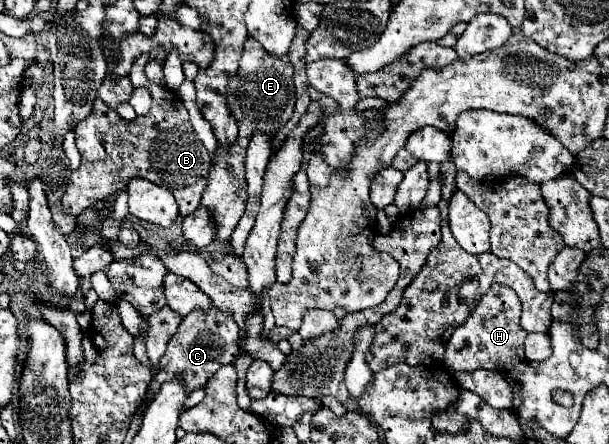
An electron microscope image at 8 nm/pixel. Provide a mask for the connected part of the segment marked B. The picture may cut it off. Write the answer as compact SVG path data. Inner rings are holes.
M150 54L140 56L134 62L130 80L132 84L150 86L150 90L166 90L166 102L162 100L162 104L154 104L146 116L138 116L133 122L122 119L102 100L96 100L92 116L88 116L88 120L82 120L74 130L82 164L78 170L72 172L72 184L68 184L66 194L62 198L64 210L72 216L82 214L86 208L94 208L98 202L104 202L106 208L110 208L116 200L116 194L124 190L132 178L144 178L158 186L168 188L178 202L180 216L190 216L200 206L200 196L204 192L204 184L210 172L208 150L204 148L202 140L196 136L188 120L188 110L184 108L178 94L174 90L160 88L146 78L144 66L148 58ZM164 136L166 136L166 156L154 156Z

